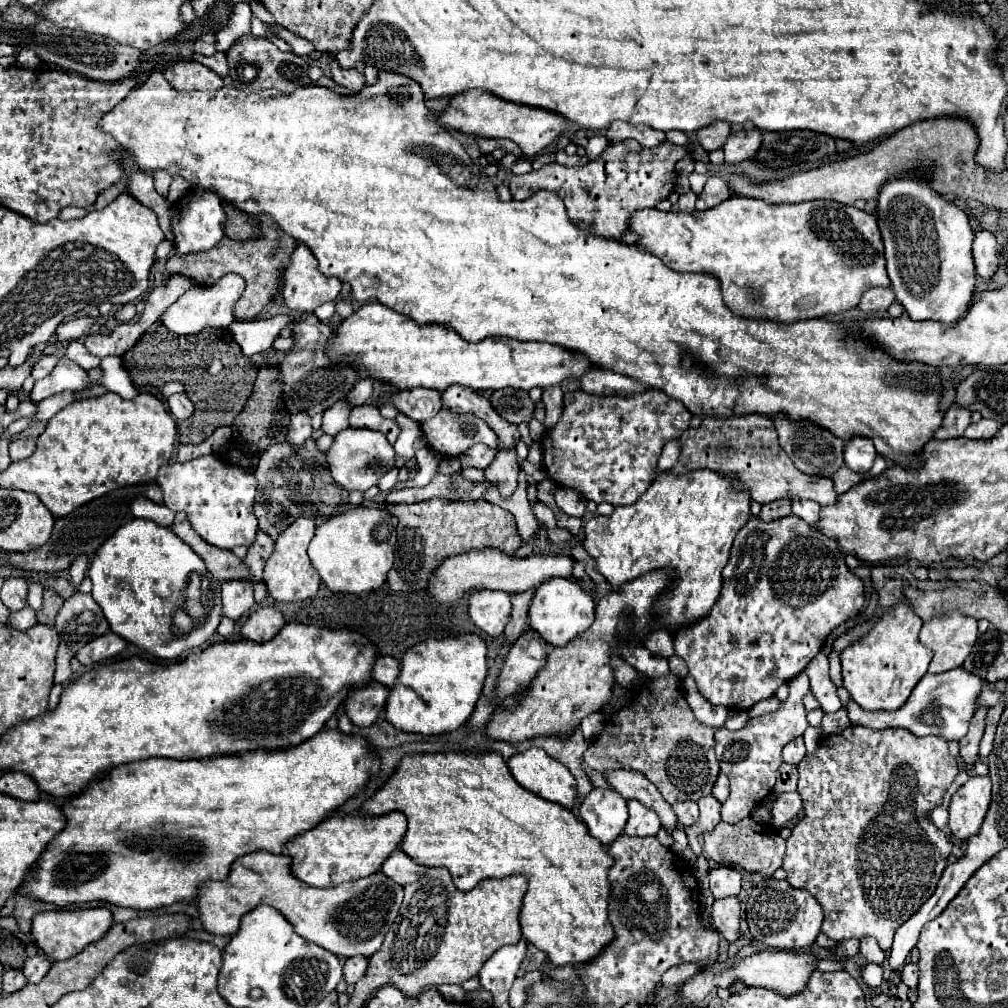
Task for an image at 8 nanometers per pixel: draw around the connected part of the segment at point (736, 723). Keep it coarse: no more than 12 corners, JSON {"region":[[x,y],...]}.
{"region":[[746,710],[736,712],[730,722],[724,724],[728,730],[738,730],[748,722]]}

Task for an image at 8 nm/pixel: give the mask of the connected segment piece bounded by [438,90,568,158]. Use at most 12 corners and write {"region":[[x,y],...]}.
{"region":[[484,90],[450,100],[438,124],[508,138],[532,158],[558,140],[556,112],[504,102]]}

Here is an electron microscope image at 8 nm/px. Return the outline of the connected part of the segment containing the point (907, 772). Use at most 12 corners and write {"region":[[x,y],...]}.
{"region":[[848,726],[800,762],[786,880],[888,952],[952,850],[940,736]]}

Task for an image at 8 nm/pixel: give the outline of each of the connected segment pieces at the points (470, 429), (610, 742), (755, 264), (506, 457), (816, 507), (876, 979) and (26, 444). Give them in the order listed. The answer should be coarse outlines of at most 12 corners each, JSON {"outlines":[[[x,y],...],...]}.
{"outlines":[[[442,408],[424,422],[428,446],[442,458],[474,444],[498,448],[498,436],[472,414]],[[678,676],[644,680],[584,752],[670,804],[712,792],[714,728]],[[730,196],[632,214],[634,246],[796,322],[890,286],[876,216]],[[498,448],[484,472],[510,496],[520,474],[516,448]],[[792,500],[792,514],[810,526],[820,520],[820,504]],[[866,964],[862,978],[870,988],[882,984],[882,966]],[[34,440],[10,444],[12,462],[32,456]]]}

